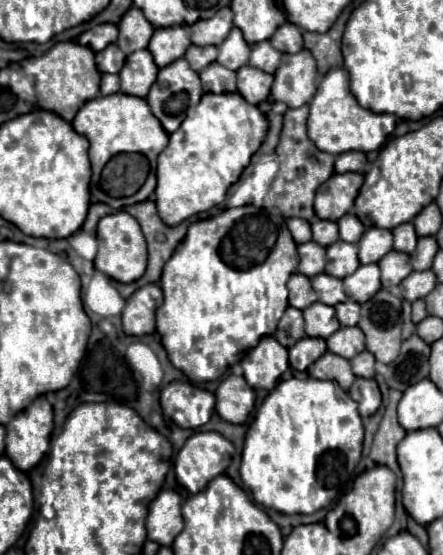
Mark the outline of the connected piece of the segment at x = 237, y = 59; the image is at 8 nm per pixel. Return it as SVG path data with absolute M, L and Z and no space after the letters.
M237 27L231 29L229 37L219 45L219 57L217 63L221 63L223 67L229 67L231 71L237 71L239 67L247 65L249 61L249 45L245 43L241 31Z

